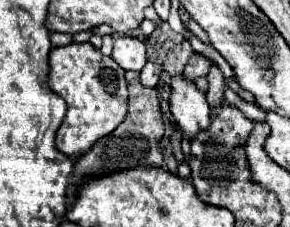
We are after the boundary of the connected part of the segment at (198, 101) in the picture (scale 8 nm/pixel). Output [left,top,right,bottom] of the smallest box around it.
[169,75,211,139]

